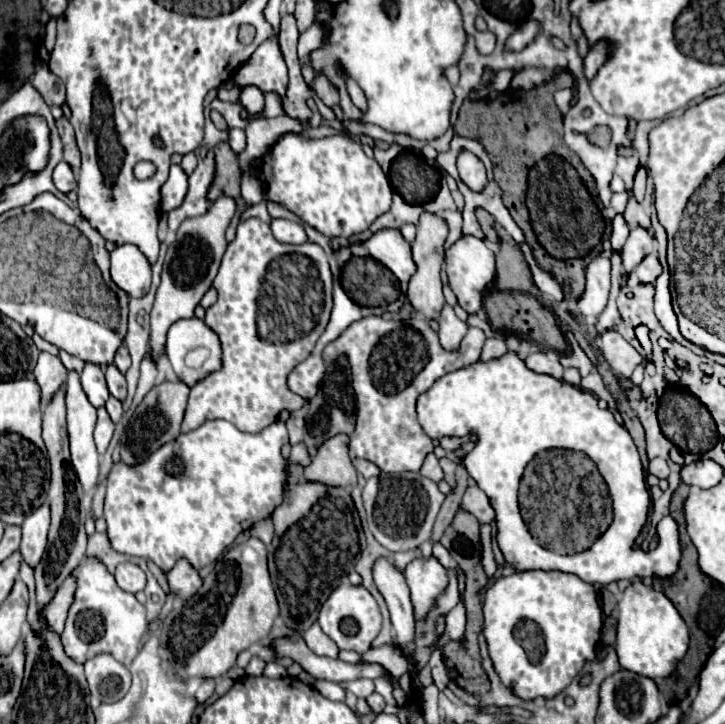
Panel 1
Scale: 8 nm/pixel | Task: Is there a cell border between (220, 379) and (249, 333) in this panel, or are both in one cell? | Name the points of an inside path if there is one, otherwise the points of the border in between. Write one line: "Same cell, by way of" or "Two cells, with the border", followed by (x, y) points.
Same cell, by way of (233, 376)

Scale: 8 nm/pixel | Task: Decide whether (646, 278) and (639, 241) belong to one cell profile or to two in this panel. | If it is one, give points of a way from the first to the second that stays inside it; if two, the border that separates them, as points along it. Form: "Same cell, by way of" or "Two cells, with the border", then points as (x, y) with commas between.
Two cells, with the border (634, 271), (634, 269), (643, 261), (643, 258), (645, 258), (645, 256), (648, 256), (650, 253), (652, 253), (652, 251), (656, 250)

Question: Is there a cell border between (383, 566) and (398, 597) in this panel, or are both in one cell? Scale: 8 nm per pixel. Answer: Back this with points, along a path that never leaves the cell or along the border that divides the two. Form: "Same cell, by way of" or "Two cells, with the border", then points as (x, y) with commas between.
Same cell, by way of (388, 582)

